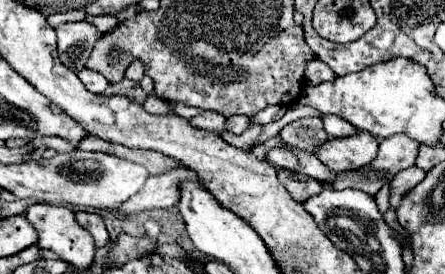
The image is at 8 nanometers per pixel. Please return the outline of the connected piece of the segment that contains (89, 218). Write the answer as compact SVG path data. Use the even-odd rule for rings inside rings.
M77 209L77 211L75 211L75 217L77 217L79 225L81 225L83 229L87 229L87 231L93 235L97 247L103 247L103 245L109 241L105 223L103 223L103 219L101 219L99 213L87 211L87 209Z

